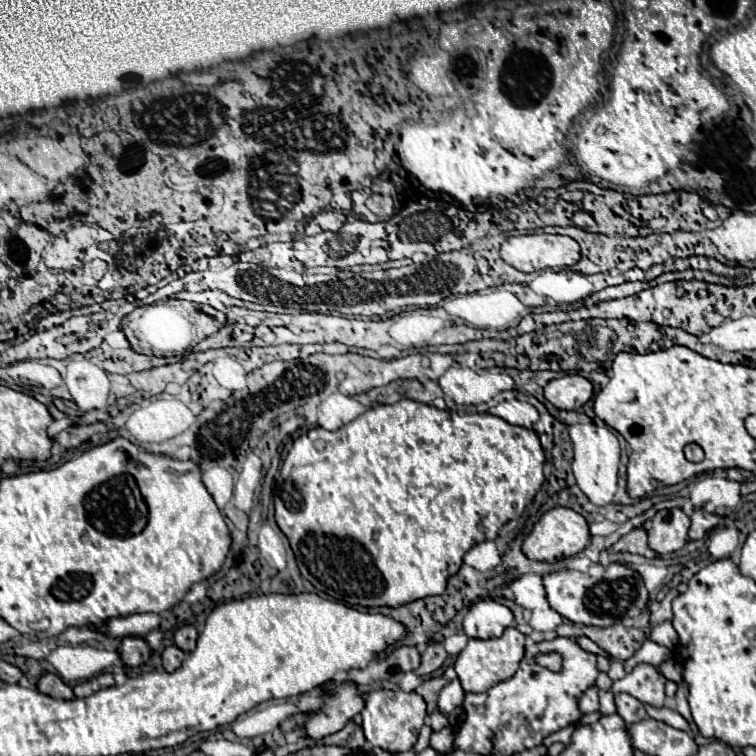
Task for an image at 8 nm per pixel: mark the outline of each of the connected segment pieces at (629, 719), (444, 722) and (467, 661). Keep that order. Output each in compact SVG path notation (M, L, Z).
M617 694L615 696L615 706L617 706L617 714L627 722L627 724L637 724L637 722L641 722L641 720L645 720L647 718L647 712L645 712L645 706L637 700L637 698L633 698L633 696L629 696L629 694Z
M433 710L433 714L429 716L429 724L431 724L431 728L433 730L441 730L441 728L445 728L445 726L449 726L449 718L441 712L441 710Z
M507 628L503 636L489 638L489 640L469 640L465 650L457 656L455 670L459 676L459 682L465 692L485 692L489 686L511 678L517 672L517 666L525 652L525 634L521 634L517 628Z

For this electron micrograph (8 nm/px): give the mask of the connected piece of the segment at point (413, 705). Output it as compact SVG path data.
M375 690L365 696L365 708L361 710L363 732L371 746L387 752L407 752L415 746L423 720L427 716L425 700L417 692L401 690Z

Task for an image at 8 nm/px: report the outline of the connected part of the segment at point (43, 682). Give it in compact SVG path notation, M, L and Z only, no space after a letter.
M43 674L39 678L37 688L39 688L39 692L43 692L51 698L61 698L61 700L73 700L75 698L73 688L69 684L65 684L57 674Z

